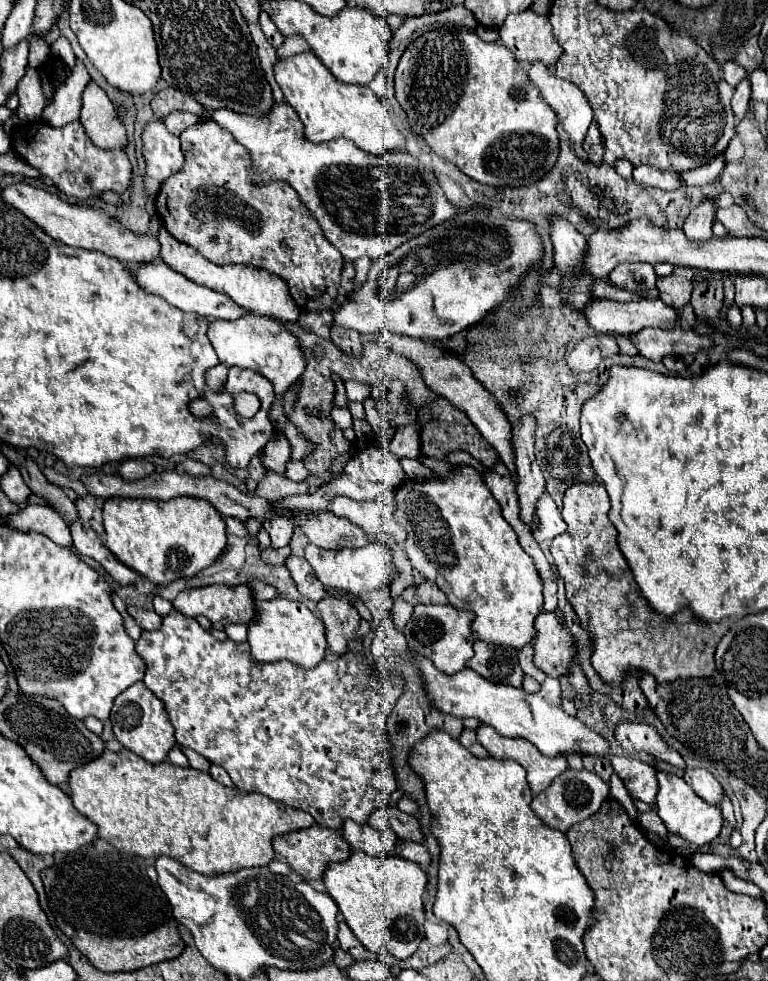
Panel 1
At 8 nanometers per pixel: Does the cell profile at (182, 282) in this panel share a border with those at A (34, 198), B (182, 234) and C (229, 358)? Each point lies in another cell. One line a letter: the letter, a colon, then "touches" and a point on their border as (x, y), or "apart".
A: touches (146, 262)
B: apart
C: touches (230, 320)

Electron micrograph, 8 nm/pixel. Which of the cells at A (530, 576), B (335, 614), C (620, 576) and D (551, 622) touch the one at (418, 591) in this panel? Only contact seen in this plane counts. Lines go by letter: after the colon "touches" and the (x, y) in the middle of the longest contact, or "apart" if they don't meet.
A: touches (439, 588)
B: apart
C: apart
D: apart

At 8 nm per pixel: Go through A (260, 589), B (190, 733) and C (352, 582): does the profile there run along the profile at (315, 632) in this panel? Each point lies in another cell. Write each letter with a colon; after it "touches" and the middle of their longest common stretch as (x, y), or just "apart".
A: touches (266, 600)
B: touches (281, 660)
C: apart

